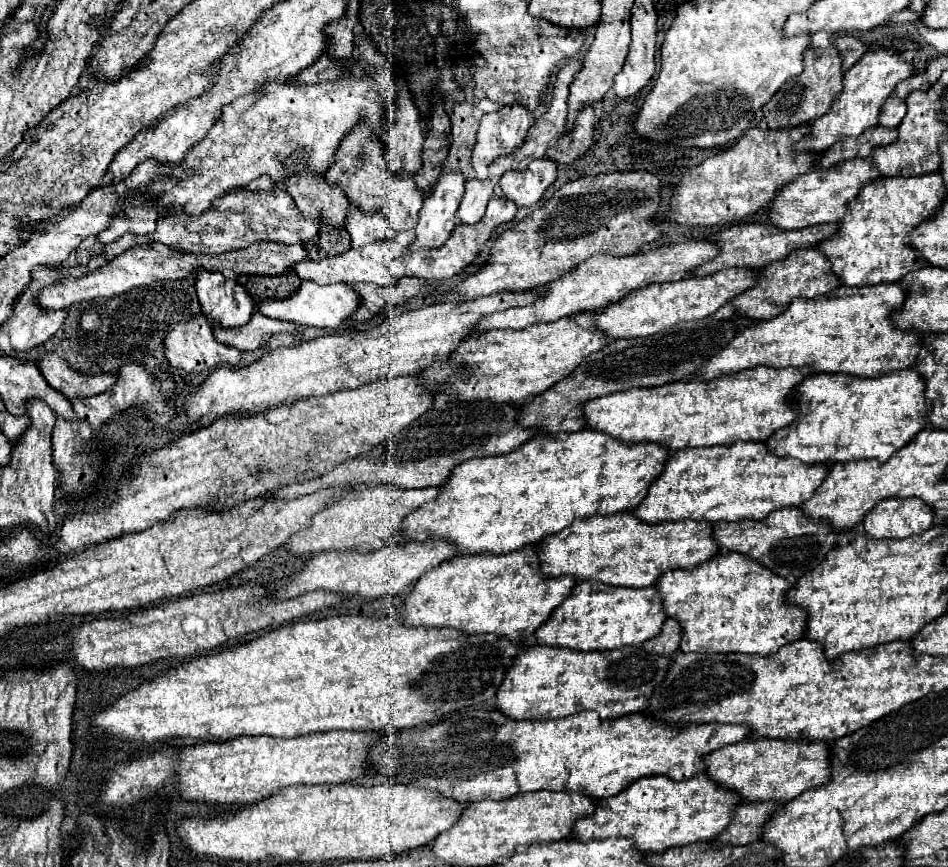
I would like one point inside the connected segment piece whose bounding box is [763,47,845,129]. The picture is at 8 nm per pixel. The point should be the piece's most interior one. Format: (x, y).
(802, 99)

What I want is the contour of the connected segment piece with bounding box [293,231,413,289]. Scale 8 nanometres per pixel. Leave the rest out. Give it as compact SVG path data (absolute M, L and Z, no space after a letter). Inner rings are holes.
M401 231L395 239L387 239L385 243L371 243L369 247L361 249L351 249L345 255L337 255L337 259L321 259L321 261L301 261L297 263L295 273L303 281L315 281L319 285L331 285L331 283L375 283L375 287L383 289L393 289L396 287L399 279L397 275L397 265L391 265L393 259L401 257L405 249L413 243L413 231ZM382 285L382 286L378 286ZM385 285L385 286L383 286Z

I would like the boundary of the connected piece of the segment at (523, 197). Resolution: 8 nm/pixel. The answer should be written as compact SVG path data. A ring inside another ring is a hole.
M535 159L527 171L509 173L501 177L503 197L519 207L533 207L541 201L543 193L557 179L557 163L551 159Z

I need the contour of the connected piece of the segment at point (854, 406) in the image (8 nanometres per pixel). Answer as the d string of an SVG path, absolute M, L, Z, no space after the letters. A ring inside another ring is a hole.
M915 369L879 377L853 377L845 373L811 375L797 389L799 417L789 427L777 431L767 445L779 457L793 457L809 465L871 457L887 461L927 427L931 403L925 399L925 387L925 379Z

